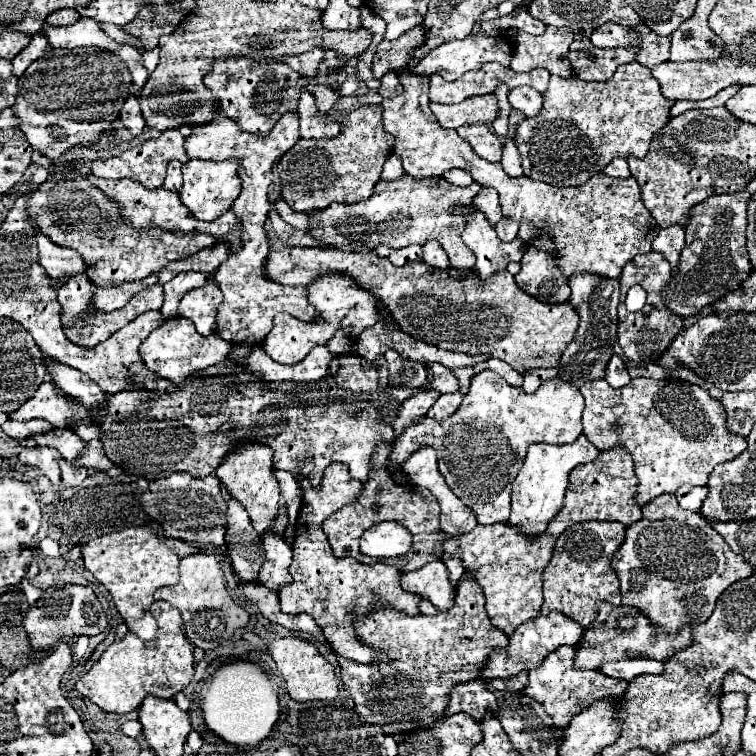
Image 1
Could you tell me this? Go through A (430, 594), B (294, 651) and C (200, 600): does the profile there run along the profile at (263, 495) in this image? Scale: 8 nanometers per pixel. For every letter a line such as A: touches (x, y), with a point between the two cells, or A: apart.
A: apart
B: apart
C: apart

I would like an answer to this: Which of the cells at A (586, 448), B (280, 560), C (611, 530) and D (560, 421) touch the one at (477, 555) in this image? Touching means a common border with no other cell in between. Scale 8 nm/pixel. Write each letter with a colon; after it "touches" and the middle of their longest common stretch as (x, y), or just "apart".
A: touches (522, 532)
B: apart
C: touches (542, 574)
D: touches (492, 524)

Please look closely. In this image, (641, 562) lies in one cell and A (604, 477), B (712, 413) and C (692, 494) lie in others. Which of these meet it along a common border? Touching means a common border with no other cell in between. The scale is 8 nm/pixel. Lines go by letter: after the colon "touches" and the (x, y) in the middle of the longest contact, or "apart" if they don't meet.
A: touches (639, 519)
B: touches (658, 496)
C: touches (683, 507)

